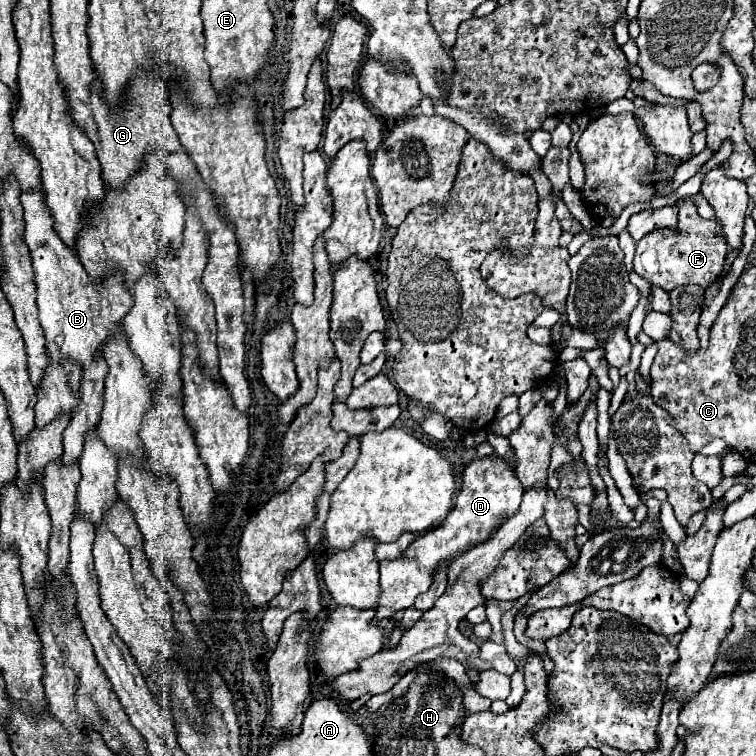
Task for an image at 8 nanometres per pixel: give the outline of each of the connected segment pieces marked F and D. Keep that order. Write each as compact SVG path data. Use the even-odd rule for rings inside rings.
M689 198L677 202L677 208L679 208L679 228L677 230L663 228L643 236L637 242L633 258L635 272L641 278L649 280L653 286L659 286L667 292L673 290L675 286L683 286L689 282L709 286L721 274L727 254L727 246L723 238L717 234L719 226L715 220L703 220Z
M495 454L473 460L463 472L463 486L457 496L457 502L449 512L449 516L441 522L441 526L417 536L415 542L409 546L409 550L405 550L395 560L379 562L381 598L375 608L373 624L377 624L383 618L393 618L397 612L413 606L415 596L419 596L431 586L437 566L443 560L453 560L463 552L467 552L469 548L489 540L495 534L495 526L503 518L511 518L513 514L517 514L521 496L523 496L523 486L521 482L517 482L511 464L497 458Z

